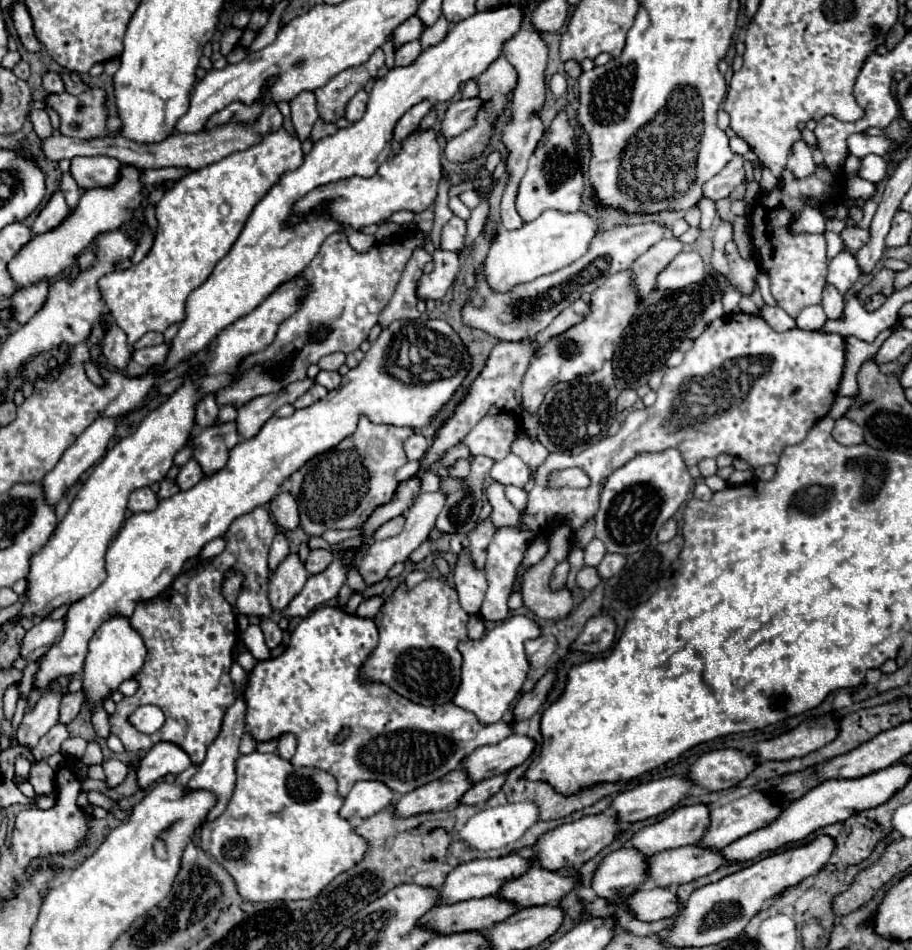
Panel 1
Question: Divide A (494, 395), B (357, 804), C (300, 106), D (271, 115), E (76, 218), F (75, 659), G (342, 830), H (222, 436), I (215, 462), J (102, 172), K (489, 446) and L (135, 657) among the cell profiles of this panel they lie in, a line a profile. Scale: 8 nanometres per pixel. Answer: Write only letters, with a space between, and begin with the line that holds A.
A
B
C
D
E
F
G
H I
J
K
L

